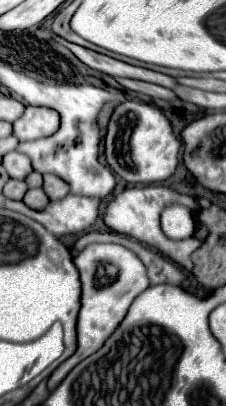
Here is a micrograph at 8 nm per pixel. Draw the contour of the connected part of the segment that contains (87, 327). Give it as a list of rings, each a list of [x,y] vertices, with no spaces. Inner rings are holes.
[[[92,243],[88,247],[84,247],[78,255],[78,271],[80,271],[80,283],[82,283],[82,295],[80,295],[80,315],[78,315],[78,349],[72,357],[68,357],[62,365],[58,365],[58,369],[50,375],[48,379],[48,389],[56,389],[56,385],[60,385],[60,381],[86,357],[90,357],[92,353],[96,353],[106,339],[114,333],[114,329],[122,323],[122,319],[128,313],[128,307],[132,305],[132,301],[150,285],[148,275],[146,275],[146,267],[142,265],[142,261],[128,251],[126,247],[114,245],[114,243]],[[102,263],[112,263],[118,269],[116,279],[112,281],[112,285],[98,285],[96,283],[96,269]]]

